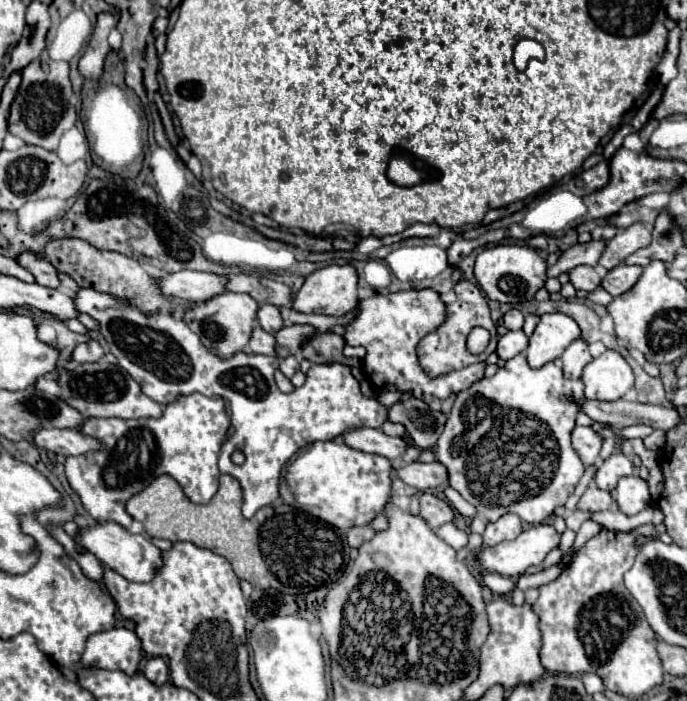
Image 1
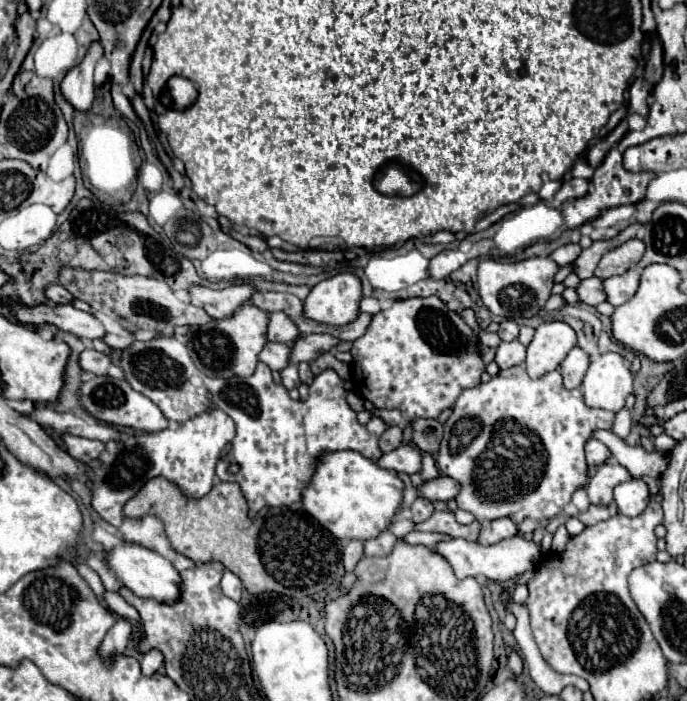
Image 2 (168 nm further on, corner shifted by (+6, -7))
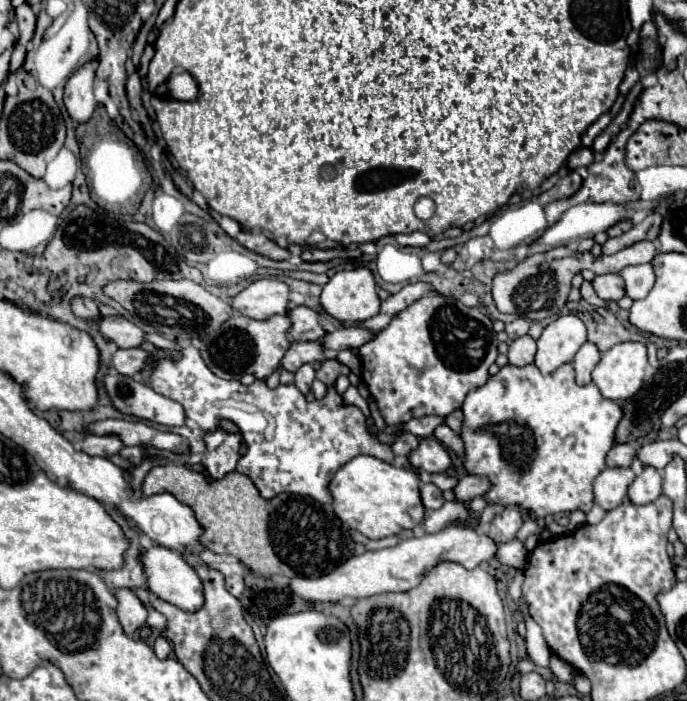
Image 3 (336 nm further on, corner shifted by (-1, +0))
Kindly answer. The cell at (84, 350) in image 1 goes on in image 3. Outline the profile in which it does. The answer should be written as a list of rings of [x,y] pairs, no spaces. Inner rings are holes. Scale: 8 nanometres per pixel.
[[[118,348],[112,354],[112,366],[124,376],[132,376],[134,372],[142,370],[146,366],[146,360],[148,360],[148,352],[140,348]]]

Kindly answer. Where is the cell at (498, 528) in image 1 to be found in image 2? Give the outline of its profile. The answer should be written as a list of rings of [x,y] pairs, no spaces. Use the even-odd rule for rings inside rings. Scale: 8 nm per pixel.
[[[507,517],[495,519],[495,521],[489,521],[489,523],[481,529],[481,533],[479,533],[479,543],[483,543],[483,545],[493,545],[493,543],[497,543],[497,541],[501,541],[501,539],[513,537],[515,533],[517,533],[517,525],[515,525],[511,519],[507,519]]]

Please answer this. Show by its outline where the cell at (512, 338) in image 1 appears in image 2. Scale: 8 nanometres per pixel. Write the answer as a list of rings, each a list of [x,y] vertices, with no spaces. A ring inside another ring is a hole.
[[[519,341],[501,343],[497,347],[495,363],[499,365],[499,369],[509,369],[513,365],[521,365],[523,361],[525,361],[525,347]]]

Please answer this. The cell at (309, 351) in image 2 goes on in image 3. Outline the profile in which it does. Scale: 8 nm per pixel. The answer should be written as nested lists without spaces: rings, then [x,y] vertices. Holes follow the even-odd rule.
[[[342,326],[334,332],[328,332],[322,340],[322,346],[328,350],[344,350],[344,348],[360,348],[364,342],[372,338],[372,332],[358,326]]]

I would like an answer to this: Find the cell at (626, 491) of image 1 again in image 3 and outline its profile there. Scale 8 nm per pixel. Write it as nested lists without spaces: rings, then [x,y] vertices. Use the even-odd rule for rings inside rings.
[[[646,466],[644,472],[628,486],[628,496],[634,504],[650,504],[662,494],[662,476],[656,468]]]

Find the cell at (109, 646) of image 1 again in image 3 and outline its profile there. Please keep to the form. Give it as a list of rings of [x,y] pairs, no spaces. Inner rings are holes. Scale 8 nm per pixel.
[[[118,588],[112,594],[118,600],[116,614],[118,614],[118,620],[120,620],[122,628],[124,628],[124,634],[132,636],[146,622],[146,616],[148,616],[146,608],[142,606],[142,602],[130,590]]]

